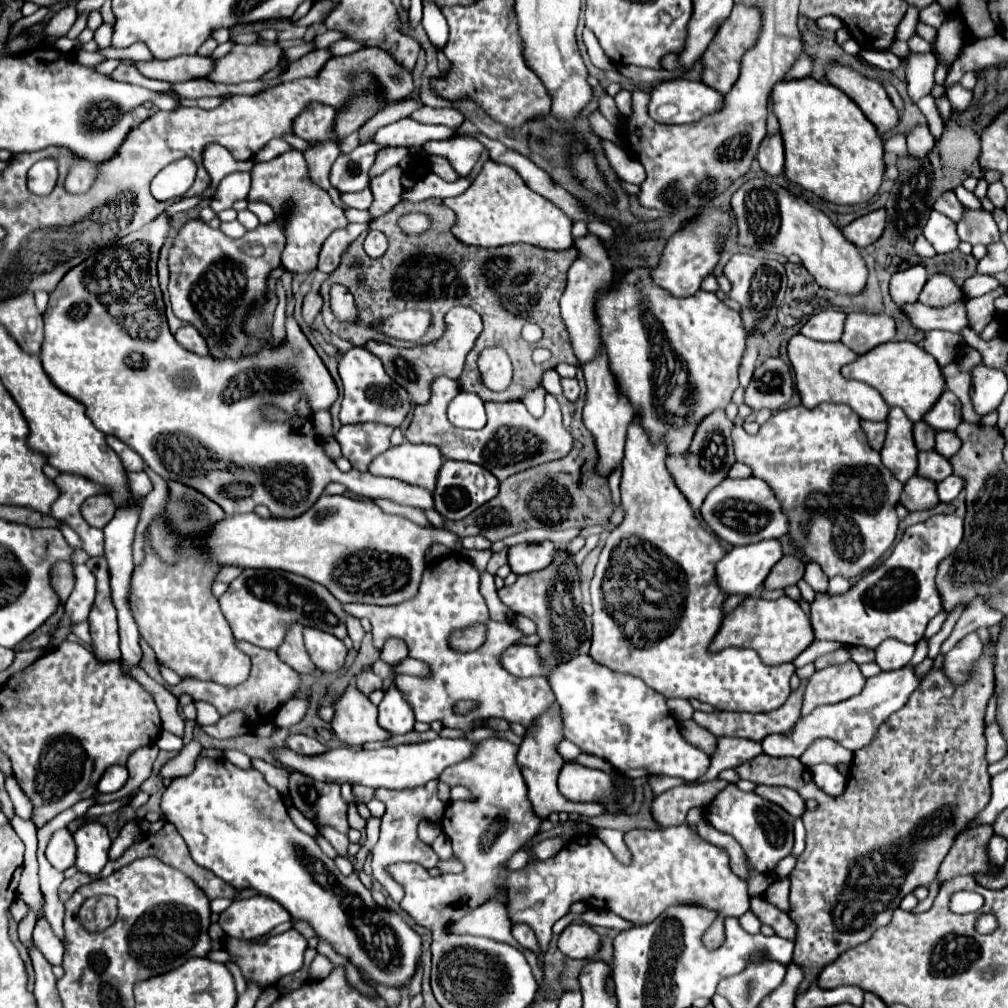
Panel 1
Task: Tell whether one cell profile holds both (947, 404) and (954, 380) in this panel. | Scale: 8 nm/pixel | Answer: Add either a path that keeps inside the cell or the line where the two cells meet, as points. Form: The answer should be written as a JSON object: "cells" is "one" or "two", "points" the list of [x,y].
{"cells":"two","points":[[946,389],[950,390],[960,400],[960,405],[962,406],[962,421]]}

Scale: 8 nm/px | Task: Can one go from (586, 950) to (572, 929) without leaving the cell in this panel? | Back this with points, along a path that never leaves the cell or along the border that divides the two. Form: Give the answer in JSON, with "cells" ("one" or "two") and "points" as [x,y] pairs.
{"cells":"one","points":[[583,938]]}

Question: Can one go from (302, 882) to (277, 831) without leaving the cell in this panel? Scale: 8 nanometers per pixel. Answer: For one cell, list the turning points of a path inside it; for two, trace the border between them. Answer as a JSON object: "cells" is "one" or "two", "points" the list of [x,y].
{"cells":"one","points":[[291,857]]}

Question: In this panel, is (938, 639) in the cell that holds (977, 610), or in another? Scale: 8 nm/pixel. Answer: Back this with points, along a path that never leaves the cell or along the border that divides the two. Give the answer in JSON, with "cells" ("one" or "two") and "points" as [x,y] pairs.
{"cells":"two","points":[[940,653],[943,642],[951,635],[955,624],[957,624],[961,614],[966,610],[967,604]]}

